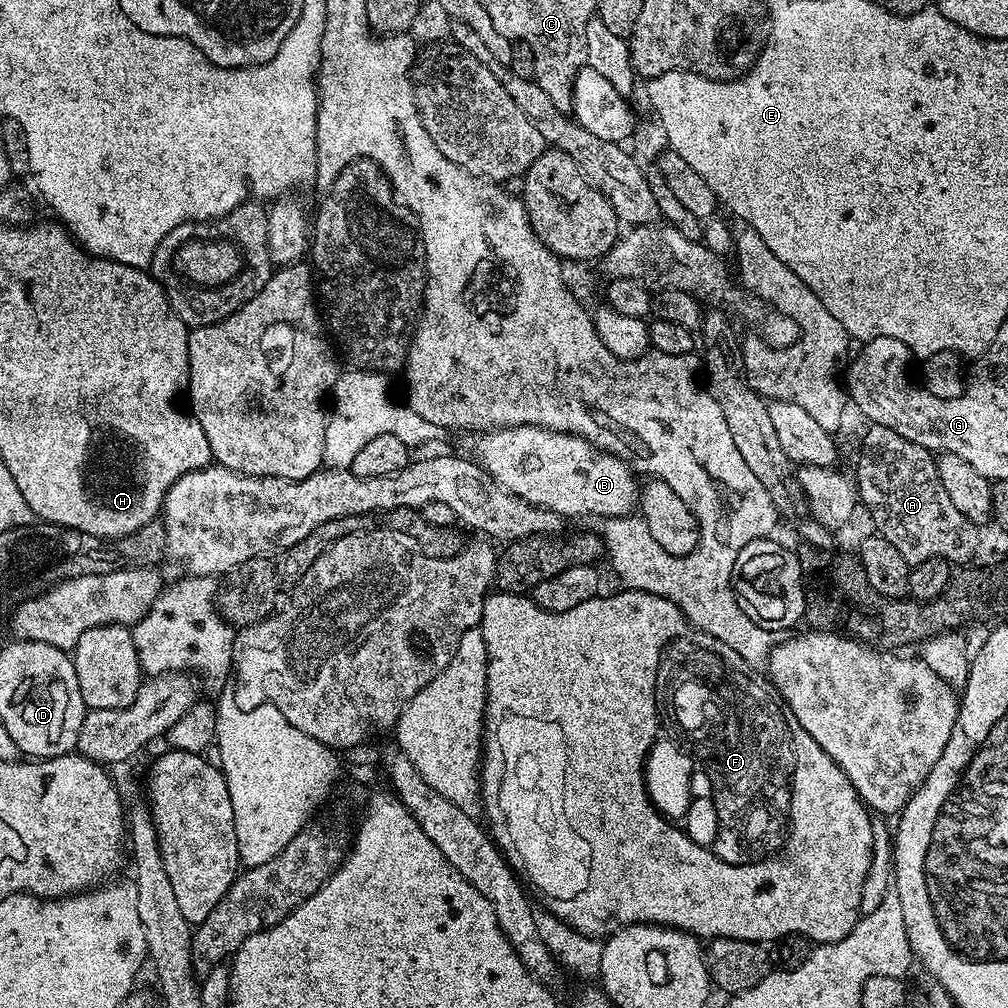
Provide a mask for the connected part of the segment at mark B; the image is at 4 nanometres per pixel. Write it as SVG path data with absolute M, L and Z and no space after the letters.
M518 426L485 431L477 440L480 441L476 444L474 456L480 467L510 495L533 504L535 508L556 512L561 518L584 515L611 518L629 515L637 507L638 476L628 461L619 460L601 448L595 448L581 436L573 436L570 432L554 432L549 428Z

